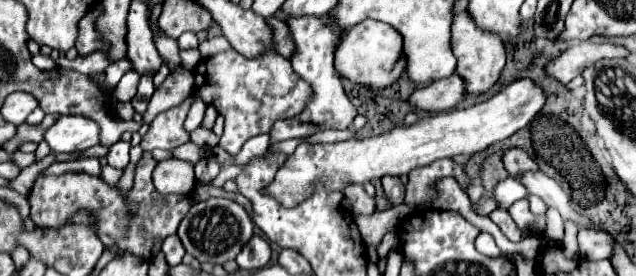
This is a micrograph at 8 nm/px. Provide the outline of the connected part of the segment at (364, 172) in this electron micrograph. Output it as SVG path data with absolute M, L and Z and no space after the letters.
M518 79L518 81L510 83L508 87L504 87L500 93L496 93L494 97L490 97L488 101L476 103L468 109L454 109L454 111L428 115L428 117L422 117L414 125L394 127L386 133L380 133L380 135L374 135L368 139L352 139L352 141L342 141L342 143L318 143L318 145L300 143L296 147L296 151L292 155L288 155L286 165L282 165L278 169L274 181L262 189L262 193L276 197L276 201L280 201L280 205L284 205L284 207L296 207L314 195L316 183L322 183L326 191L342 191L348 185L354 185L354 183L360 185L360 183L366 183L372 179L382 179L386 175L396 175L396 177L408 175L412 169L430 165L432 161L438 161L438 159L456 157L456 155L474 155L502 139L508 139L518 129L526 127L536 117L536 113L542 109L542 105L544 105L544 91L540 87L536 87L530 79Z

